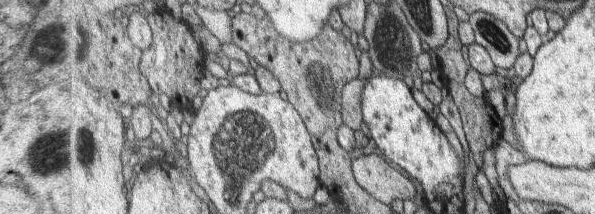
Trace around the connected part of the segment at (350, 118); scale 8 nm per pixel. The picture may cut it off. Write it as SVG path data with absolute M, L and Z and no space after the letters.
M367 78L352 79L340 91L342 95L342 99L340 99L342 123L352 131L359 130L360 124L362 124L362 91L364 91L366 83L368 83Z

